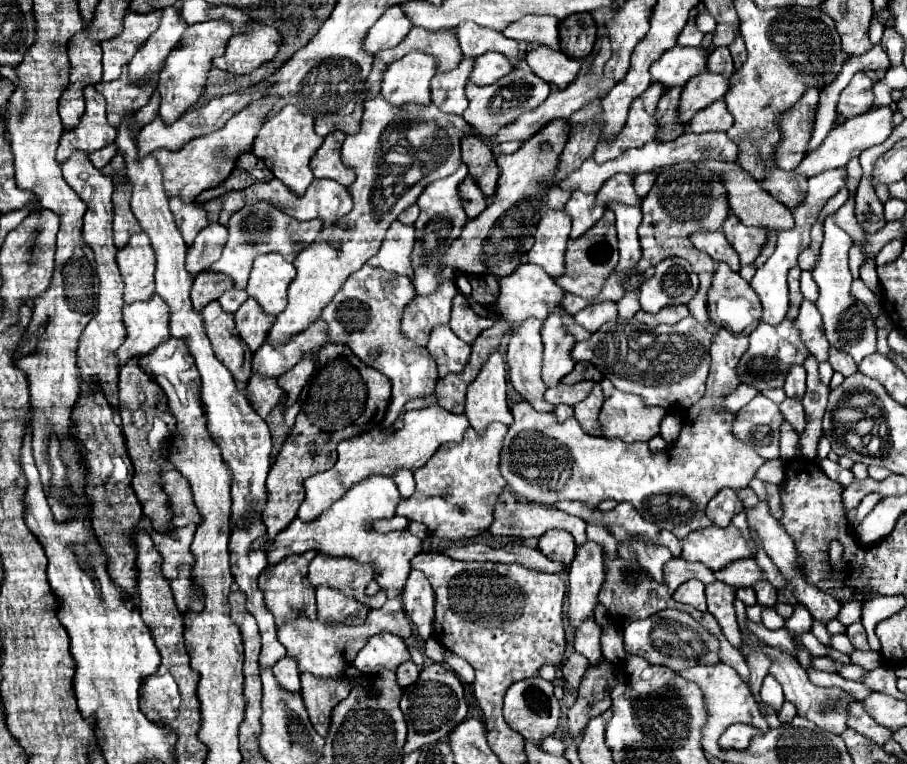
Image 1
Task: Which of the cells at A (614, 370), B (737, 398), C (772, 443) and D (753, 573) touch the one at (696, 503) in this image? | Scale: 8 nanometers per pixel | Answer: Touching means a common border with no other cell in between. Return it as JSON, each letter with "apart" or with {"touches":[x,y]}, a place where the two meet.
{"A":{"touches":[708,372]},"B":{"touches":[732,392]},"C":{"touches":[745,442]},"D":"apart"}

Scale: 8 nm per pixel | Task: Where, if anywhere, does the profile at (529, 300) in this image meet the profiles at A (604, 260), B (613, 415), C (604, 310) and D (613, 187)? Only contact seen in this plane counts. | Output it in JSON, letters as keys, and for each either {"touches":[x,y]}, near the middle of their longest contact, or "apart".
{"A":{"touches":[559,285]},"B":"apart","C":"apart","D":"apart"}

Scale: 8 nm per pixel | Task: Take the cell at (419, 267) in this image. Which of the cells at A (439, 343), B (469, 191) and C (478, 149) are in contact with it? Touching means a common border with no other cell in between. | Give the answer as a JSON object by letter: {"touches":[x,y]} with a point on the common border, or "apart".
{"A":"apart","B":{"touches":[460,198]},"C":{"touches":[466,167]}}

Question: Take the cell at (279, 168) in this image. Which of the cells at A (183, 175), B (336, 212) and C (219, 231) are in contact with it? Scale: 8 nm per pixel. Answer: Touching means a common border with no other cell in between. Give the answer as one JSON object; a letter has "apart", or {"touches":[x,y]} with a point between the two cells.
{"A":{"touches":[257,132]},"B":{"touches":[291,189]},"C":"apart"}

